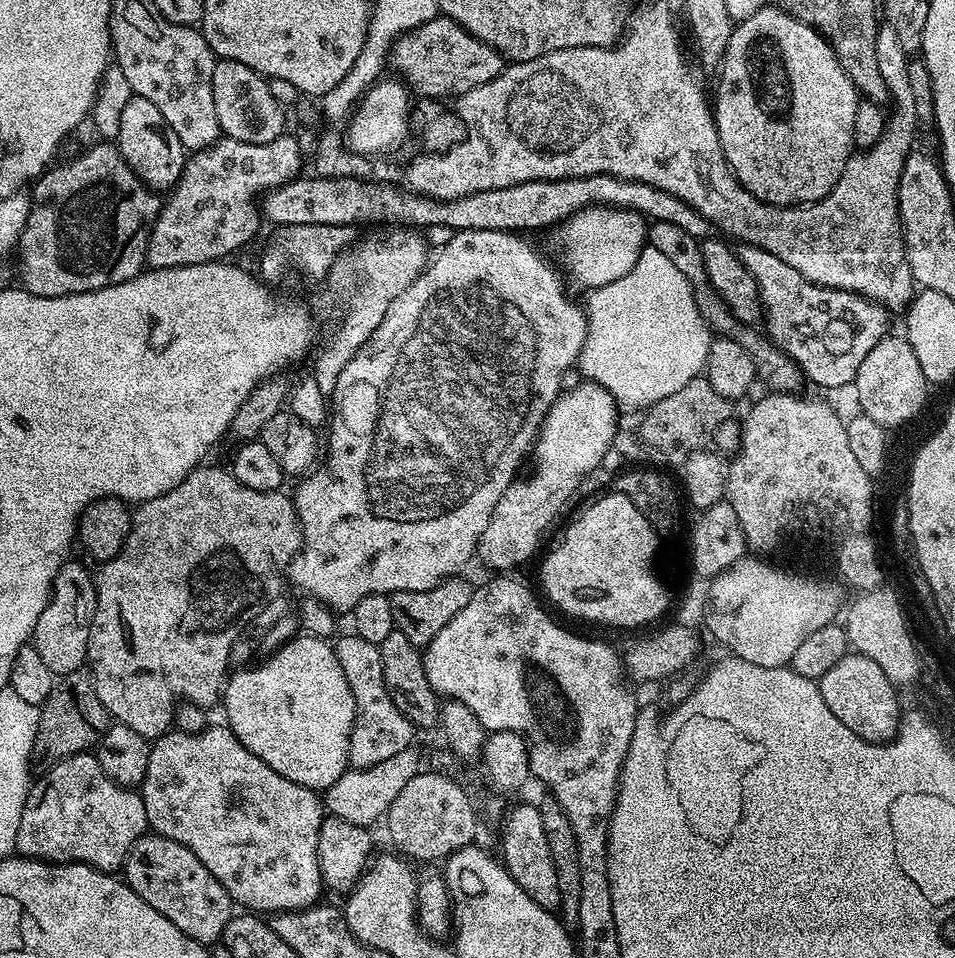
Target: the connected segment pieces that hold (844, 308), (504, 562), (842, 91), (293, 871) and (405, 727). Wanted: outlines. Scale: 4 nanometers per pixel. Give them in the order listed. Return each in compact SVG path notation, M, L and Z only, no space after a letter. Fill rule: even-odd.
M740 244L738 248L740 261L750 270L760 287L760 303L763 308L762 324L765 324L766 335L781 352L796 363L805 377L808 376L820 388L844 388L855 381L858 366L862 366L862 358L874 350L874 346L889 335L889 309L873 300L867 300L856 292L847 292L837 288L823 288L798 274L794 266L786 266L782 258L770 254L765 248L756 244ZM828 311L836 320L845 320L848 324L856 324L856 337L852 340L852 348L845 352L827 352L820 340L804 340L804 328L808 320L815 318L819 312Z
M584 382L577 388L561 391L556 401L550 406L550 410L544 415L544 423L534 441L534 456L536 452L535 472L536 481L530 486L512 488L510 492L502 494L498 506L494 506L494 514L484 531L478 545L478 556L481 556L486 563L496 570L512 570L519 564L524 564L535 552L538 552L536 545L536 534L544 527L545 520L550 516L561 515L564 503L576 492L576 487L591 474L600 468L602 458L606 454L612 439L618 431L616 425L616 412L618 405L616 399L599 382Z
M765 6L754 14L750 14L745 20L739 21L733 27L730 34L730 42L726 46L726 54L718 69L720 81L716 84L716 100L714 96L714 119L720 148L724 151L724 160L736 176L736 181L750 194L754 194L766 204L777 206L803 206L814 200L821 200L832 187L836 185L837 178L842 174L849 156L853 155L854 145L854 118L858 93L854 82L848 77L848 72L838 62L836 51L820 33L815 32L809 24L804 24L796 16L791 16L779 6Z
M223 723L220 724L216 724L213 728L208 728L205 732L200 733L169 730L151 745L152 753L148 759L146 778L142 785L148 828L155 835L165 836L189 848L202 862L202 866L206 866L206 870L210 870L210 874L214 874L214 878L218 878L218 882L227 890L233 901L237 905L245 904L248 907L245 909L251 910L253 913L275 914L278 912L298 912L313 907L319 901L316 899L320 896L320 888L322 889L318 838L320 837L320 827L326 818L326 809L321 797L313 789L304 788L300 784L290 782L290 778L286 778L282 774L275 772L270 766L266 766L266 762L262 762L262 758L258 758L253 754L232 733L231 728L225 726Z
M355 634L342 636L335 641L334 647L338 666L342 666L342 674L346 674L346 682L350 682L350 694L354 694L356 707L356 721L352 727L348 759L352 768L369 768L378 762L386 762L386 758L394 758L394 754L410 747L413 743L414 725L409 713L394 699L382 674L379 647Z

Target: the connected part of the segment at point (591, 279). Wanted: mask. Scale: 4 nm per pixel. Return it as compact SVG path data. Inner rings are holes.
M593 206L575 212L559 225L564 264L580 288L595 290L622 278L634 266L646 246L646 220L639 212L623 206Z

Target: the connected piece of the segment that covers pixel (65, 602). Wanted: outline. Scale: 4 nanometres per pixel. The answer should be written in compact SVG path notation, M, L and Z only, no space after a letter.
M75 558L69 559L58 570L48 605L42 610L30 637L42 662L50 666L53 677L68 676L80 667L85 667L88 659L88 631L95 609L96 586L93 573L88 573L87 566L79 564Z

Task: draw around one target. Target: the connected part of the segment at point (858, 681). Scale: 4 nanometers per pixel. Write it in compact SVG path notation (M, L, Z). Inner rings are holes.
M859 654L844 655L840 661L830 667L818 683L822 699L826 701L826 706L830 706L834 718L838 718L842 726L854 730L858 738L871 744L886 744L895 739L896 732L900 729L902 707L900 708L900 700L896 697L898 695L896 685L890 682L890 678L886 678L886 674L882 674L882 666L878 666L878 662L870 662L870 658Z

